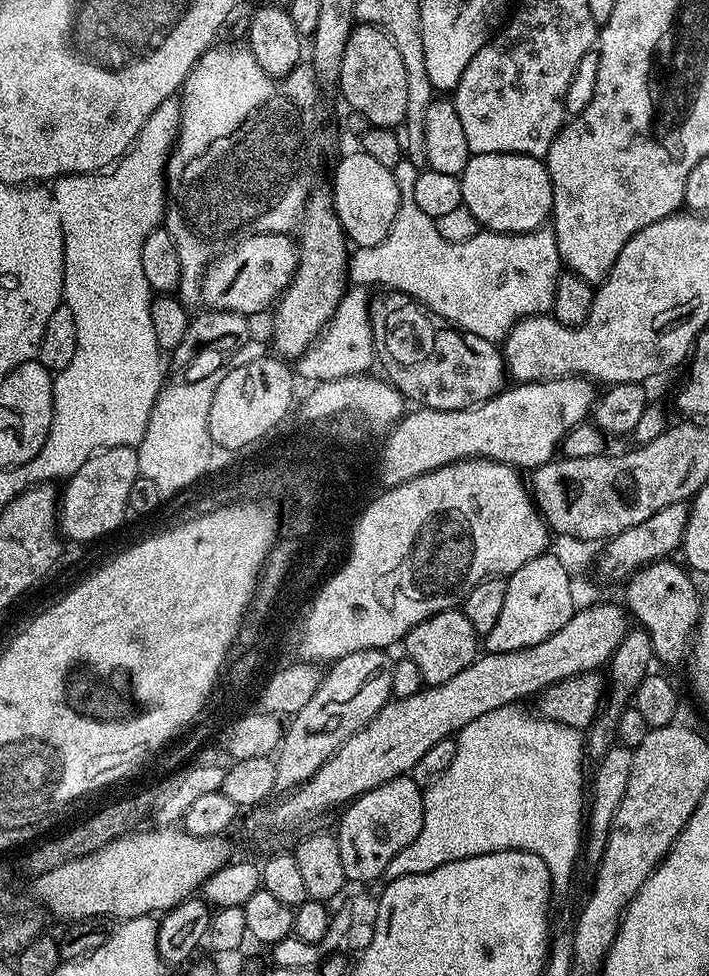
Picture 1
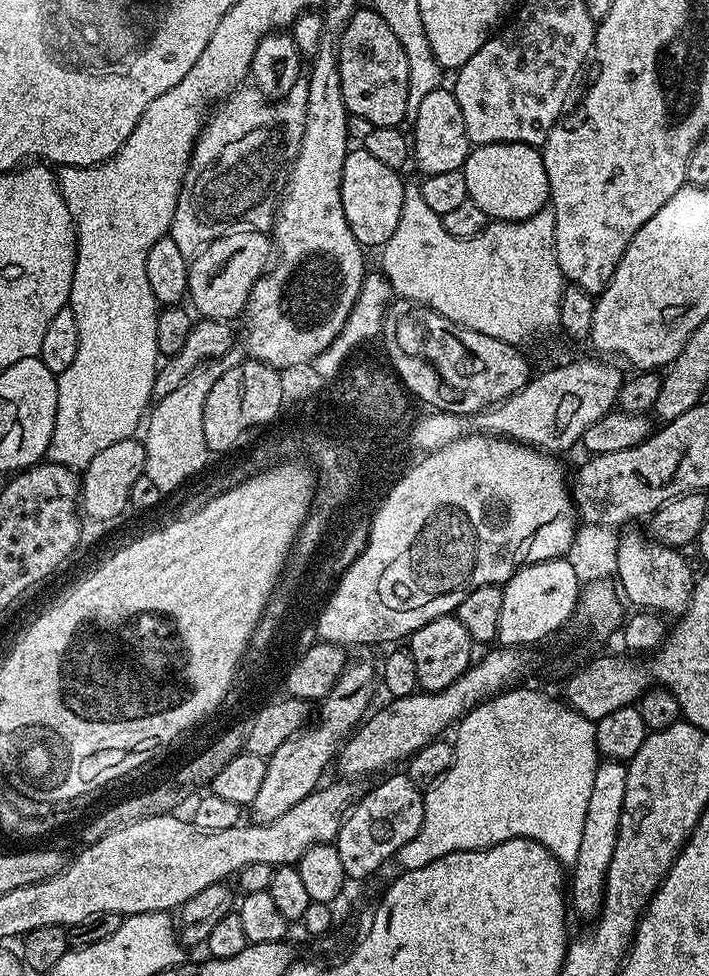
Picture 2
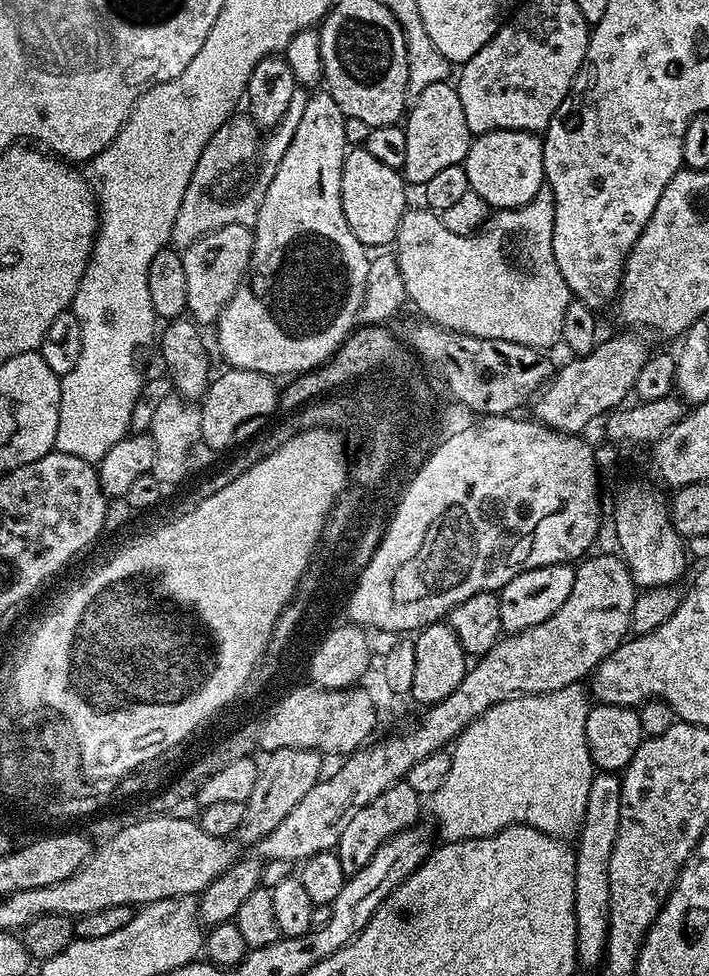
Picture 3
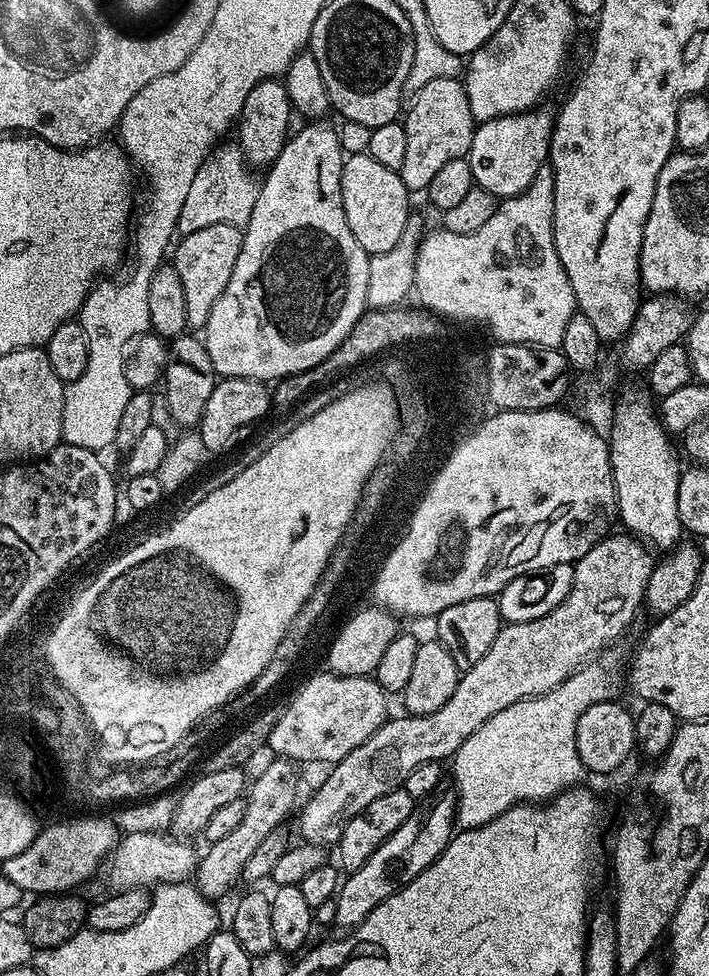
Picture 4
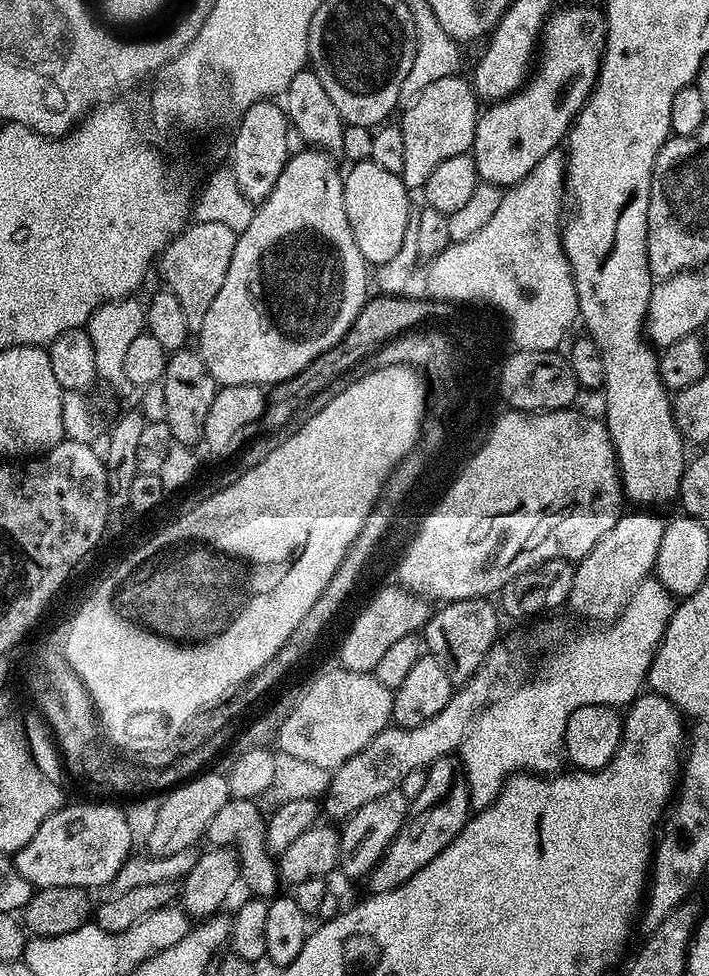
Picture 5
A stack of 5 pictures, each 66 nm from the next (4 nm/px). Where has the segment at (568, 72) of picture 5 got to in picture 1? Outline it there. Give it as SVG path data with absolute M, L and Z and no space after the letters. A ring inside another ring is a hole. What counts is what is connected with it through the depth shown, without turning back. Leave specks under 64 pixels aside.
M517 152L469 155L468 164L459 177L464 199L463 207L468 208L481 229L490 232L533 232L536 228L545 227L546 221L551 217L552 183L548 165L541 157Z

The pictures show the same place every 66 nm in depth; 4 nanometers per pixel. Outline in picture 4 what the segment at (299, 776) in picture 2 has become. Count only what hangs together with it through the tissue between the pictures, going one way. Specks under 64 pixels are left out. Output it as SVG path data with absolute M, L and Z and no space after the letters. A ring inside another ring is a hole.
M272 758L272 761L261 770L256 776L256 781L251 781L250 787L246 792L244 800L244 813L238 822L238 826L234 826L234 830L230 830L230 834L226 834L226 838L218 838L211 841L207 845L208 849L202 852L199 857L196 870L194 873L194 883L197 891L207 897L209 900L219 901L219 896L224 895L232 886L232 883L243 877L246 862L250 862L250 854L254 854L254 850L258 850L258 846L262 846L267 835L271 834L276 828L281 827L282 821L286 816L290 815L297 807L296 804L296 768L297 765L291 760L283 758Z

